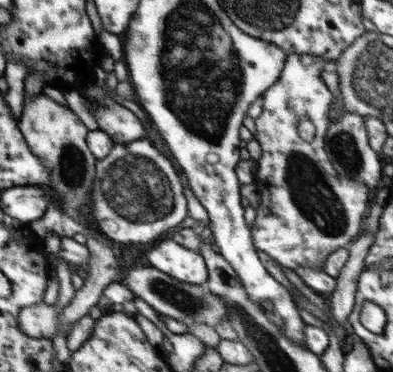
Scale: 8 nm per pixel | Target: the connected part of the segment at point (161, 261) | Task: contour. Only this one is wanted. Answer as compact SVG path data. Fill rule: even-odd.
M161 238L149 246L147 260L152 268L179 282L205 285L208 281L208 269L203 256L177 244L172 238Z

